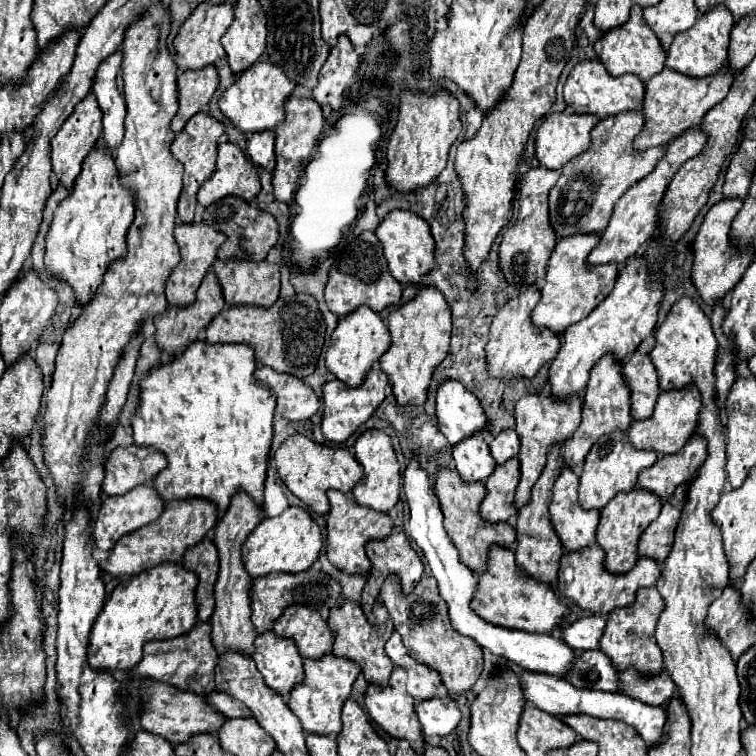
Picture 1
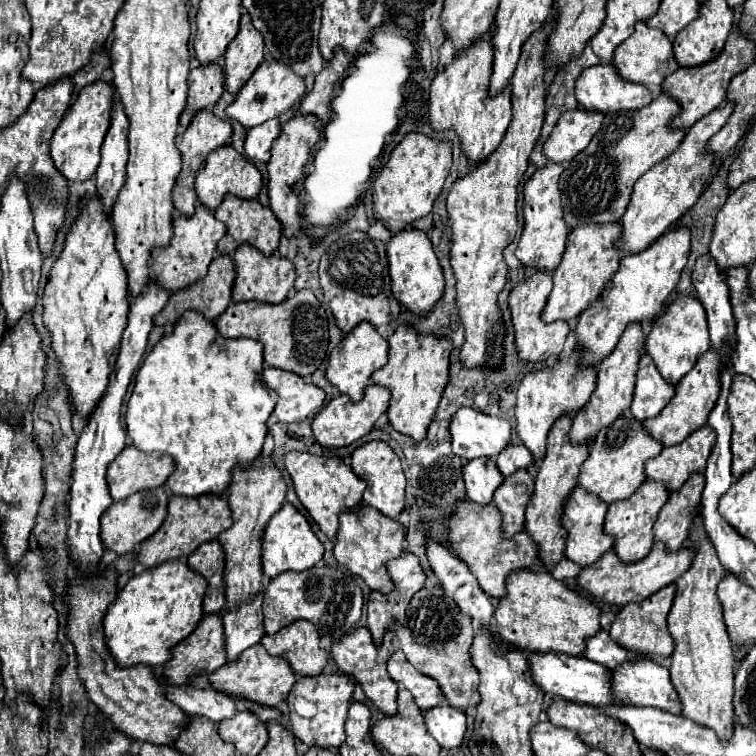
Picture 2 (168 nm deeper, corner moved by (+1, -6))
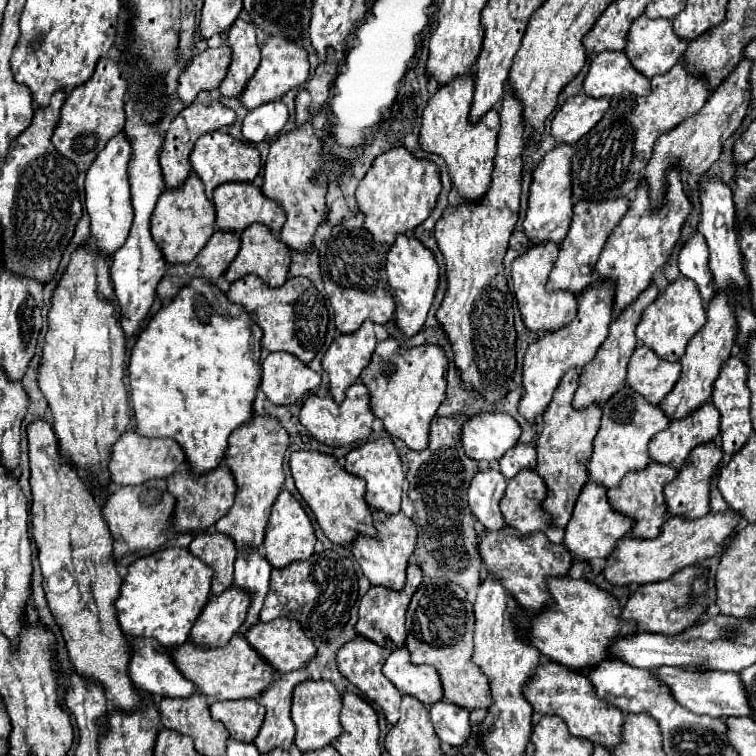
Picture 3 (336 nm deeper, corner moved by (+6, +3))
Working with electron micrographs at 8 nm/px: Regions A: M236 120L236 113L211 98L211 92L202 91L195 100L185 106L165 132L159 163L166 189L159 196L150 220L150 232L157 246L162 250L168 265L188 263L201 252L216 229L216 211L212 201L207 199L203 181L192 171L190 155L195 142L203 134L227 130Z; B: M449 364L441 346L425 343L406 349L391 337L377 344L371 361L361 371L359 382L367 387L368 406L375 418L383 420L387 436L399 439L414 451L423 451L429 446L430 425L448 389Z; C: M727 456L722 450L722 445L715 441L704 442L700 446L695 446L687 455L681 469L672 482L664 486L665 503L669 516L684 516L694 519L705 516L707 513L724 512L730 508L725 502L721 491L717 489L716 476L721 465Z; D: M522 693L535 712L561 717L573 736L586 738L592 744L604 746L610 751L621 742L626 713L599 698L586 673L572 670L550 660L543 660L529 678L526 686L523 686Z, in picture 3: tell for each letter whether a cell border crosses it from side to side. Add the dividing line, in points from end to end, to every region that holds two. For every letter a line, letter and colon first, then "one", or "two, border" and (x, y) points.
A: two, border (191, 170), (181, 185), (166, 187)
B: one
C: two, border (714, 478), (710, 483), (710, 512)
D: one

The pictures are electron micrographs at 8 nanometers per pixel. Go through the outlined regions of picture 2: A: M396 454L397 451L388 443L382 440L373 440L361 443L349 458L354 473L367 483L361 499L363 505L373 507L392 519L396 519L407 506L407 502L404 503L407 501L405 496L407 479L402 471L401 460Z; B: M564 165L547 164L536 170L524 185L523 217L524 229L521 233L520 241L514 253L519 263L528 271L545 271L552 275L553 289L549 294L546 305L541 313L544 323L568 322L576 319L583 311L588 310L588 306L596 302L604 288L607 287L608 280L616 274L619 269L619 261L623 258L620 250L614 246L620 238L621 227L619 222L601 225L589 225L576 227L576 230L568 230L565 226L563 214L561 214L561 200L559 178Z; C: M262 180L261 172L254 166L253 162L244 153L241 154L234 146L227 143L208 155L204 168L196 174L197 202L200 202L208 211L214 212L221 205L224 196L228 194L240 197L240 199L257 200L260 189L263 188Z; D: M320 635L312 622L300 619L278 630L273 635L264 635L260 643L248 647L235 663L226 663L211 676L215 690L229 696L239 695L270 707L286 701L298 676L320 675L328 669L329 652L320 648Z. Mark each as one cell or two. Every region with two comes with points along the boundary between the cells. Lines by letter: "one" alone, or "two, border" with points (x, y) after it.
A: one
B: two, border (569, 230), (566, 235), (563, 252), (552, 274)
C: one
D: two, border (259, 643), (270, 653), (281, 656), (297, 676)

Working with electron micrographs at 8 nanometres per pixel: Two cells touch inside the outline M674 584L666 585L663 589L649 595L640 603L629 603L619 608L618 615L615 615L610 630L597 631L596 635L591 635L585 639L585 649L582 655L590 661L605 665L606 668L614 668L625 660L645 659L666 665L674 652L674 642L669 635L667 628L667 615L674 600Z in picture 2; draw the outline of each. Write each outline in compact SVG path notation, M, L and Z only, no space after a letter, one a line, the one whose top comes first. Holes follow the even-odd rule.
M674 584L666 585L640 603L632 602L619 608L620 611L618 615L615 615L616 618L609 628L612 641L630 653L642 655L645 660L666 665L674 652L674 642L667 628L667 615L671 609L674 594Z
M597 631L596 635L591 635L585 639L585 649L582 655L590 661L605 665L606 668L614 668L625 660L641 660L643 656L638 653L630 653L623 647L616 644L610 638L609 631Z

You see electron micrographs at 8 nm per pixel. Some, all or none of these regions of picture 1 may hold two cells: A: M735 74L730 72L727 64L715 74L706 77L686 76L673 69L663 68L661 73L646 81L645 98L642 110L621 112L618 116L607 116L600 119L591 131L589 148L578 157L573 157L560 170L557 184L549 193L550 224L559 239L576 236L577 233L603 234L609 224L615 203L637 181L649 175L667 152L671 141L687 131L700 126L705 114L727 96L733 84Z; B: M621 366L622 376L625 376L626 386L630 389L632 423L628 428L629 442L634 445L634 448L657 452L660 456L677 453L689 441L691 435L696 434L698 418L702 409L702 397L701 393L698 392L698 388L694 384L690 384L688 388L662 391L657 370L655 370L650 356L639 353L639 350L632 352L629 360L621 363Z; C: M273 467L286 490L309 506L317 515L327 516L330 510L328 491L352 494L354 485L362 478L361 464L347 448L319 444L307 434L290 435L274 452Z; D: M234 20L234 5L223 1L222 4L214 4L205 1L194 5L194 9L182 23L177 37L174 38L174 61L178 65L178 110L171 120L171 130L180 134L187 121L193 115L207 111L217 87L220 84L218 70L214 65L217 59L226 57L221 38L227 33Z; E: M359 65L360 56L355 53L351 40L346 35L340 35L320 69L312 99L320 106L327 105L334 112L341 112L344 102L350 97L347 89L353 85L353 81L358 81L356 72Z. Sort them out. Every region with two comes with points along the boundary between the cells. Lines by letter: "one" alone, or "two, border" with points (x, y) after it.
A: two, border (642, 110), (644, 124), (634, 138), (633, 148), (639, 151), (660, 145), (666, 146)
B: two, border (662, 391), (656, 398), (654, 409), (648, 416), (643, 419), (632, 420)
C: one
D: two, border (213, 64), (207, 63), (200, 68), (179, 71)
E: one

